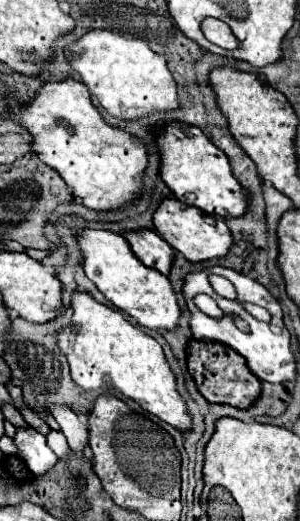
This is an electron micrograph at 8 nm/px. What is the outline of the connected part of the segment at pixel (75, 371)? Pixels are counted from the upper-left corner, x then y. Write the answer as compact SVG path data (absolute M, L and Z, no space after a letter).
M77 291L71 307L75 313L75 325L71 329L63 329L63 333L57 333L57 343L67 355L73 381L81 389L97 389L103 385L119 389L161 421L183 433L191 431L193 417L185 405L185 399L177 391L175 373L171 371L161 345L139 327L133 327L119 311L101 305L87 293Z

